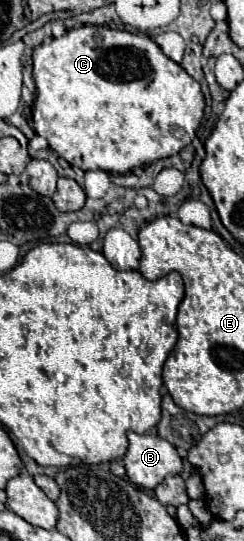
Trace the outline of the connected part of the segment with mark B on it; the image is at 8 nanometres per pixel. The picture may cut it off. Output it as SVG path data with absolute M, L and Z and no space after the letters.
M128 431L128 443L124 467L130 481L138 487L154 489L168 475L178 475L182 471L182 459L166 439L154 433L138 435Z

